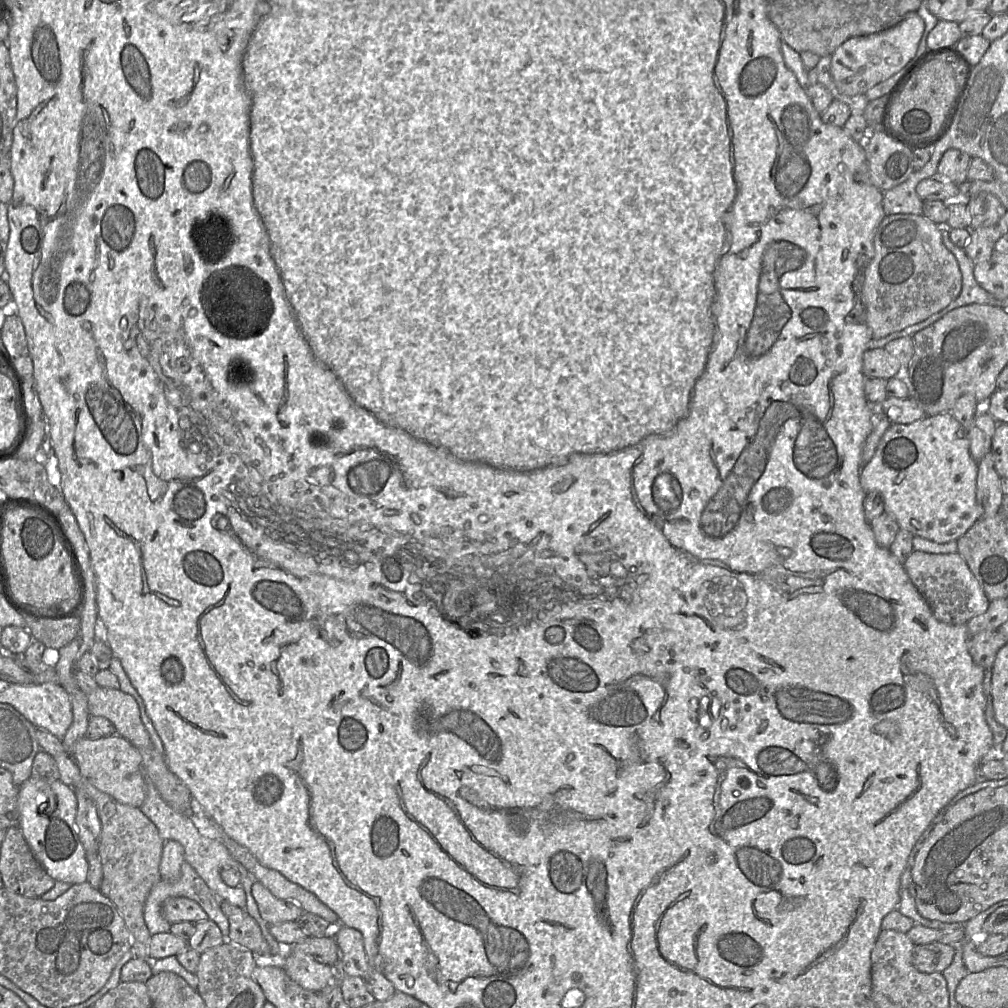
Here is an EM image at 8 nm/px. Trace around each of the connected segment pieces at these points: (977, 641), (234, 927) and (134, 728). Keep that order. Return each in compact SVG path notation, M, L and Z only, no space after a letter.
M999 629L983 631L969 638L968 650L975 664L983 669L992 669L997 652L1004 646Z
M221 900L220 907L229 921L229 941L250 950L257 958L270 958L270 946L257 922L244 909L227 901Z
M98 686L86 694L90 716L107 718L115 726L116 734L137 749L153 747L140 717L136 700L120 689Z

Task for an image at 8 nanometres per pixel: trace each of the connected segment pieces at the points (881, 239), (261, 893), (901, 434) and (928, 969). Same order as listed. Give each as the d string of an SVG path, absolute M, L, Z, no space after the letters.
M885 216L873 244L875 255L864 273L862 299L874 339L926 320L945 309L961 293L962 274L958 262L945 247L938 226L925 216Z
M259 881L252 883L251 893L257 903L262 919L270 925L297 921L303 913L306 913L291 900L284 900L274 896Z
M942 413L935 416L925 416L910 424L891 424L881 437L871 460L862 466L860 484L865 493L876 492L882 496L884 512L895 519L900 529L909 531L913 536L919 536L936 543L946 543L956 541L981 517L981 508L976 500L977 464L970 454L967 431L963 429L951 413Z
M940 941L917 945L913 950L913 965L922 973L942 973L951 963L955 945Z

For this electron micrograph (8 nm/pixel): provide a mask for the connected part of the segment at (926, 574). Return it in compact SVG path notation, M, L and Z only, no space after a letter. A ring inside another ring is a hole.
M913 550L903 566L939 621L950 625L966 624L988 609L986 594L959 553L934 554Z

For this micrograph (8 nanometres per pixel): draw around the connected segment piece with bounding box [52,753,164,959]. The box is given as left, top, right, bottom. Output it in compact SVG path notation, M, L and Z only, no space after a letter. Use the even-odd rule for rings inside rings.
M68 753L52 756L60 781L72 789L83 789L94 802L101 821L98 855L103 870L100 892L116 906L131 935L131 950L138 958L149 959L151 934L144 921L144 904L152 887L160 880L159 865L164 840L157 827L139 808L120 803L101 792L80 773L79 766Z

